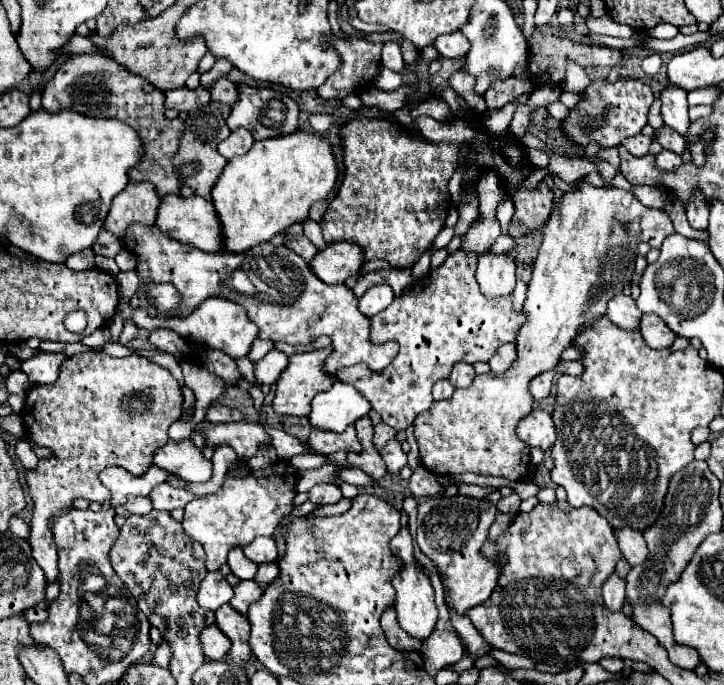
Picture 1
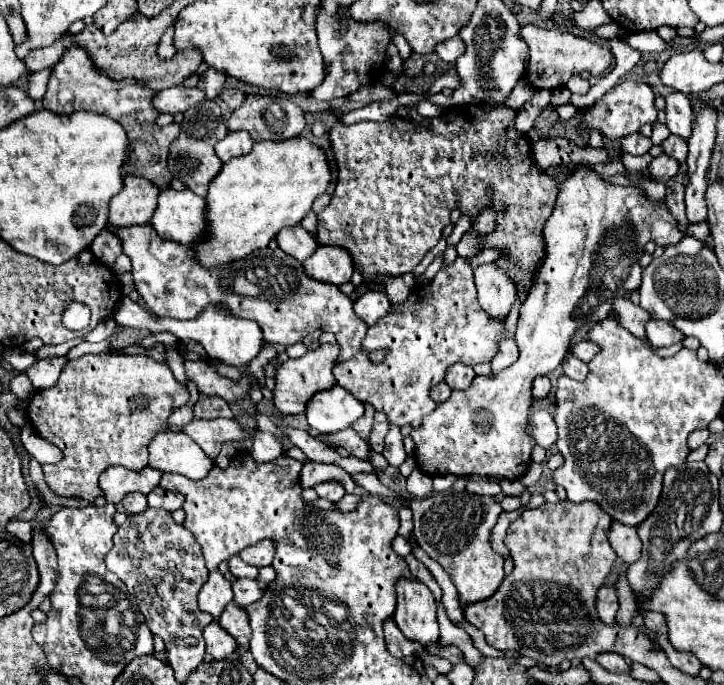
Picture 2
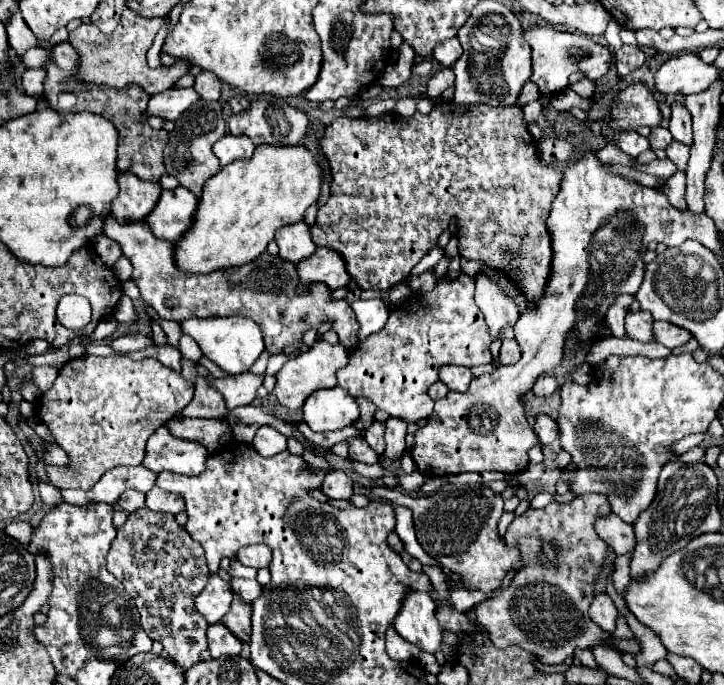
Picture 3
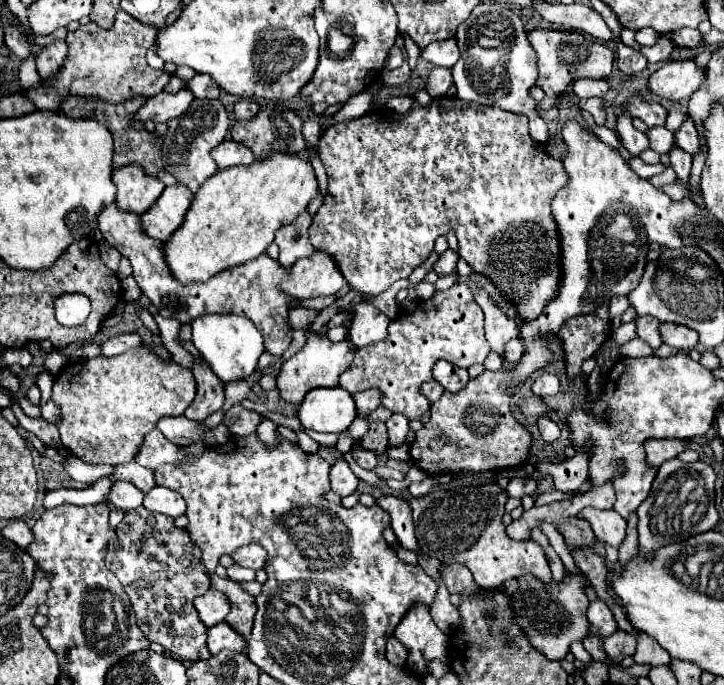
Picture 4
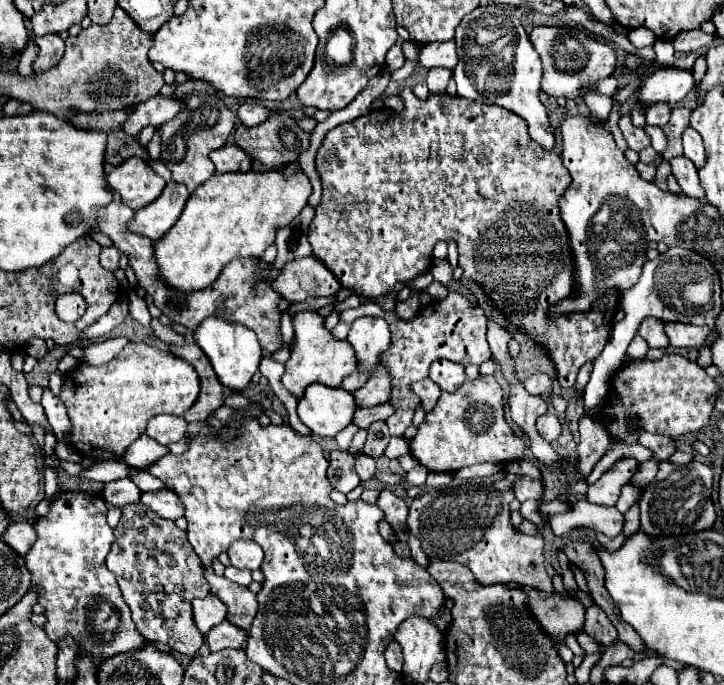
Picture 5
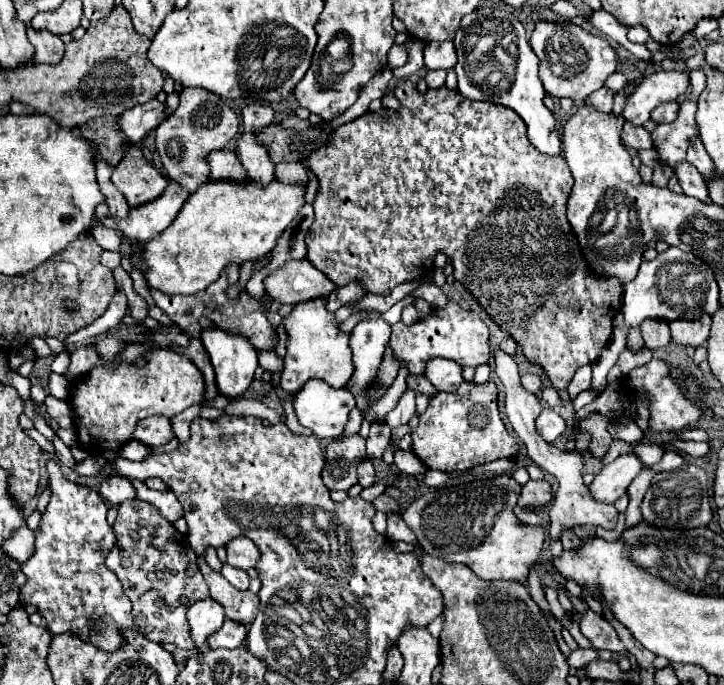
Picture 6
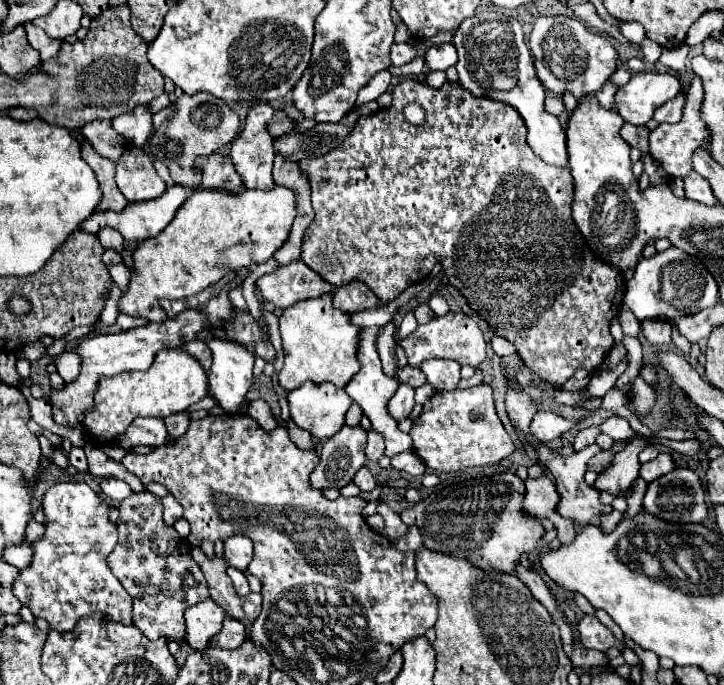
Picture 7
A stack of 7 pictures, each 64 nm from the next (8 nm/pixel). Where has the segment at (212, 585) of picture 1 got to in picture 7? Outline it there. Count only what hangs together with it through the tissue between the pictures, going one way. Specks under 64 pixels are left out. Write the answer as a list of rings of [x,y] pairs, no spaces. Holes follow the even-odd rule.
[[[204,600],[186,608],[186,642],[192,650],[204,650],[210,644],[210,638],[216,636],[222,628],[224,610],[212,600]]]

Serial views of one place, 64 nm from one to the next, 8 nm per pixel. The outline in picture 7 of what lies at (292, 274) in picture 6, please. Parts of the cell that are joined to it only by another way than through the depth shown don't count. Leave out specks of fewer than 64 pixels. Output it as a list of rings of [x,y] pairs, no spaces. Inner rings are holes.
[[[302,260],[280,266],[276,272],[260,276],[256,286],[266,302],[272,302],[276,308],[288,308],[300,300],[316,298],[332,290],[324,278],[310,270]]]

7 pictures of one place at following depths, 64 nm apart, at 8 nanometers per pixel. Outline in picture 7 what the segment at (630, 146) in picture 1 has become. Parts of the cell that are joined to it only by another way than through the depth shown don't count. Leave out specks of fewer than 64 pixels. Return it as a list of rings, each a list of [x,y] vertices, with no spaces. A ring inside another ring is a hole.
[[[622,126],[620,130],[620,136],[632,146],[632,148],[638,148],[640,152],[648,152],[648,134],[650,130],[646,126]]]

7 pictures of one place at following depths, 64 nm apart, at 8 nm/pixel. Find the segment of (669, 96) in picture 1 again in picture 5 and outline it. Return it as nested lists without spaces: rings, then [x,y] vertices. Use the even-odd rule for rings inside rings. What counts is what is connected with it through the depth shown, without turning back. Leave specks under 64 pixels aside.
[[[688,128],[684,132],[684,156],[694,162],[694,166],[700,170],[706,164],[706,152],[704,144],[700,140],[700,134],[694,128]]]

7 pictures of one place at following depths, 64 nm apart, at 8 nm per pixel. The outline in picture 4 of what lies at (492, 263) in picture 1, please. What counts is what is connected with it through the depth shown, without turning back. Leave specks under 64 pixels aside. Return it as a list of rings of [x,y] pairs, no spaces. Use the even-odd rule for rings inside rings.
[[[480,286],[476,290],[476,302],[484,310],[484,316],[486,316],[486,340],[490,348],[496,354],[504,356],[504,344],[512,338],[518,338],[520,322],[514,318],[510,320],[500,308],[496,308]]]

